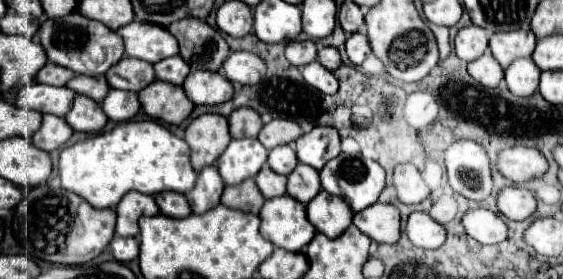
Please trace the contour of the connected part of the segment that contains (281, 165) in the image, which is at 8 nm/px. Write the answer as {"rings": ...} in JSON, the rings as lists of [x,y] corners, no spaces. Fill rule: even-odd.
{"rings":[[[278,146],[278,148],[270,150],[270,154],[268,154],[268,166],[278,174],[288,176],[296,164],[298,164],[296,152],[290,146]]]}

